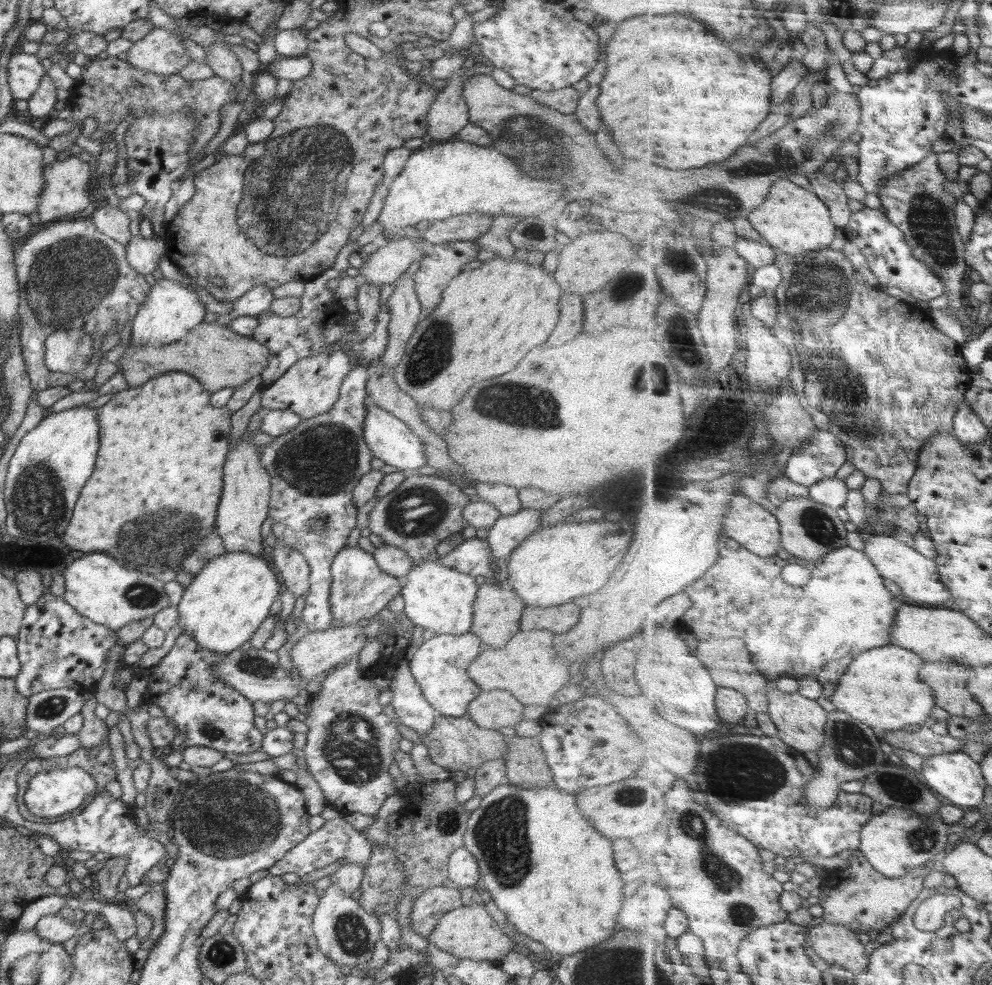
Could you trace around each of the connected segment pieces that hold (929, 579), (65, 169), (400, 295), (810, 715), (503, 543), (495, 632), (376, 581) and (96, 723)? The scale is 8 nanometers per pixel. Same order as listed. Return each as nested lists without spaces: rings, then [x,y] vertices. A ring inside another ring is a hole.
[[[872,533],[867,535],[865,551],[882,576],[897,582],[910,599],[927,606],[945,606],[952,602],[953,592],[942,582],[937,560],[924,556],[918,549],[906,544],[906,541],[898,540],[895,536]]]
[[[71,155],[65,160],[57,160],[52,164],[43,166],[43,177],[46,181],[42,192],[38,197],[38,214],[41,218],[41,226],[50,222],[58,221],[62,216],[73,218],[77,213],[90,206],[90,194],[92,192],[93,165]]]
[[[407,272],[393,284],[394,291],[386,304],[391,319],[388,326],[390,342],[380,360],[384,366],[397,366],[418,326],[422,306],[418,301],[415,286],[414,275],[408,275]]]
[[[770,682],[769,688],[769,713],[780,729],[779,737],[798,751],[819,753],[826,746],[826,727],[831,712],[824,710],[818,700],[804,696],[801,692],[784,692],[775,682]]]
[[[522,508],[516,514],[498,517],[486,538],[493,562],[499,559],[508,561],[512,550],[541,526],[542,513],[541,510]]]
[[[480,580],[477,596],[474,599],[472,624],[469,632],[478,636],[484,647],[502,648],[514,633],[520,631],[519,620],[525,605],[525,602],[512,589],[506,590],[498,587],[490,580]]]
[[[345,546],[336,554],[331,564],[331,575],[330,612],[334,620],[342,621],[344,625],[376,619],[378,612],[401,592],[402,581],[384,572],[373,554],[357,546]]]
[[[87,695],[85,705],[79,712],[83,716],[83,725],[76,735],[79,736],[81,747],[88,750],[99,746],[102,740],[109,736],[110,728],[95,715],[97,706],[99,706],[99,703],[95,697]]]

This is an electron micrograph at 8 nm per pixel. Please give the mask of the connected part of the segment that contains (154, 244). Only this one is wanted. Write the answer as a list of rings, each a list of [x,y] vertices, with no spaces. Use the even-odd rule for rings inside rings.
[[[135,235],[125,246],[128,264],[142,276],[152,274],[159,266],[159,260],[165,255],[163,239],[144,238]]]

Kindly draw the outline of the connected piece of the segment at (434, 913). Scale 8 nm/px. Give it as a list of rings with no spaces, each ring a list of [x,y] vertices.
[[[438,886],[427,889],[411,908],[411,929],[424,938],[434,930],[438,920],[446,912],[462,907],[459,888]]]

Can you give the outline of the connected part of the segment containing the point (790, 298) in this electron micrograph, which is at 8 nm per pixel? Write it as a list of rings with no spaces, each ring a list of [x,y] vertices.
[[[775,247],[775,253],[777,258],[776,265],[783,272],[783,282],[773,292],[774,296],[780,300],[778,336],[781,336],[782,342],[788,346],[791,352],[794,352],[794,370],[791,372],[790,378],[801,403],[812,414],[820,429],[833,432],[847,446],[848,458],[857,470],[864,472],[867,479],[877,478],[882,481],[884,492],[882,495],[908,493],[911,482],[921,467],[921,450],[934,435],[937,435],[938,431],[955,430],[956,416],[958,416],[962,404],[966,402],[967,392],[973,387],[972,380],[974,378],[972,378],[972,373],[975,371],[964,356],[964,345],[958,344],[954,338],[950,338],[944,332],[940,332],[936,328],[930,312],[918,305],[907,304],[902,302],[902,300],[898,300],[898,298],[894,298],[894,296],[888,296],[886,292],[882,292],[882,288],[872,288],[870,284],[864,284],[862,282],[863,276],[858,276],[858,268],[854,268],[850,258],[841,250],[833,250],[828,247],[817,251],[805,252],[801,255],[791,255],[784,252],[781,248]]]

